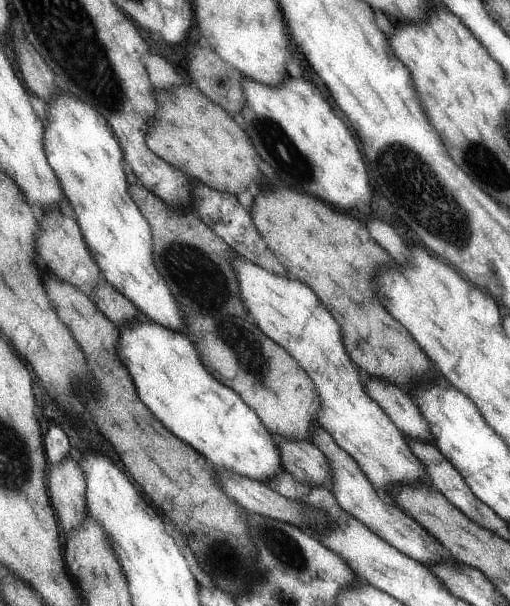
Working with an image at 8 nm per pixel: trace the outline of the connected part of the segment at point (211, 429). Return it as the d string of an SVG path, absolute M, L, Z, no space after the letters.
M138 318L126 322L120 333L120 359L127 367L141 398L152 412L182 441L193 446L199 454L204 455L216 467L222 468L256 481L267 483L284 472L280 447L278 447L272 432L246 402L229 386L210 373L203 365L201 357L186 332L177 332L148 320Z

